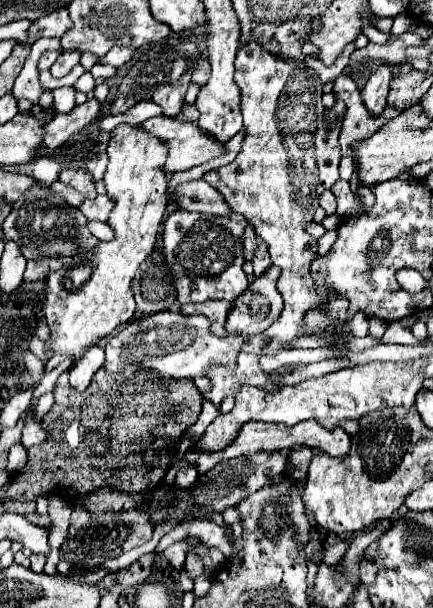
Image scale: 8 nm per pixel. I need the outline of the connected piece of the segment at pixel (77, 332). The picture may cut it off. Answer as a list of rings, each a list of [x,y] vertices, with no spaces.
[[[118,126],[112,130],[104,186],[108,198],[114,202],[114,210],[108,218],[108,224],[114,230],[114,240],[98,242],[94,250],[84,254],[88,274],[84,274],[84,266],[72,268],[70,264],[48,274],[48,290],[42,306],[50,328],[50,338],[44,344],[48,352],[46,360],[56,354],[66,354],[78,362],[90,346],[96,346],[102,338],[114,332],[114,328],[132,320],[136,302],[130,284],[156,244],[168,204],[168,182],[162,170],[168,148],[162,144],[164,142],[156,142],[156,138],[144,134],[144,130],[136,126]]]

